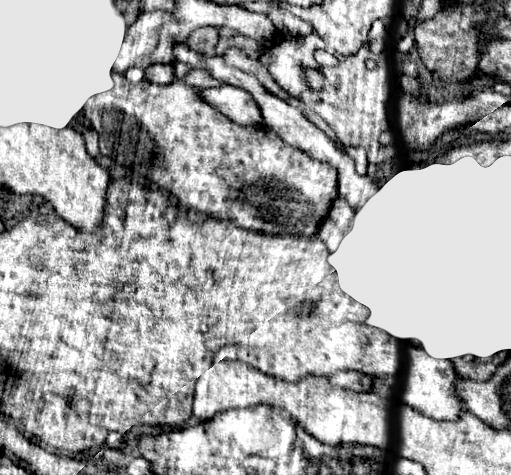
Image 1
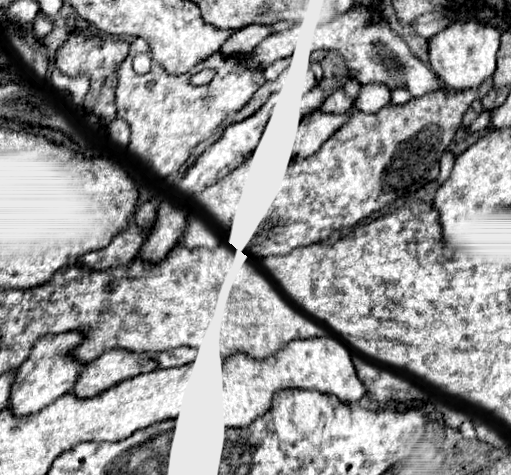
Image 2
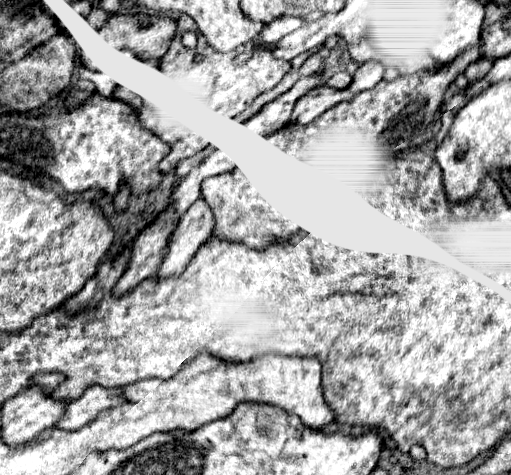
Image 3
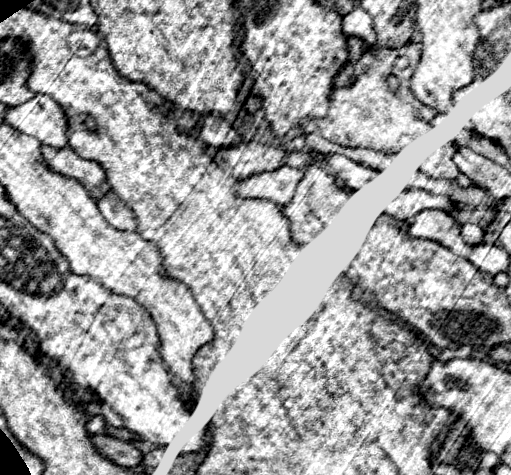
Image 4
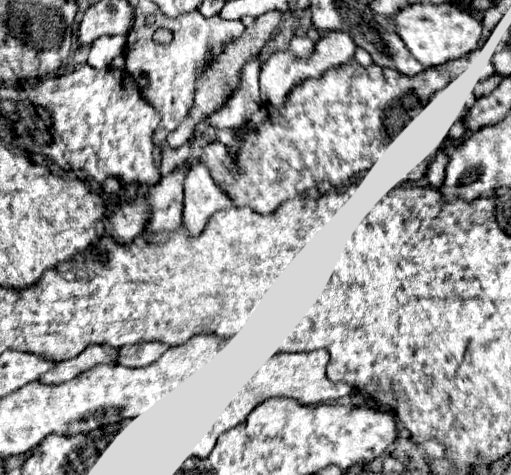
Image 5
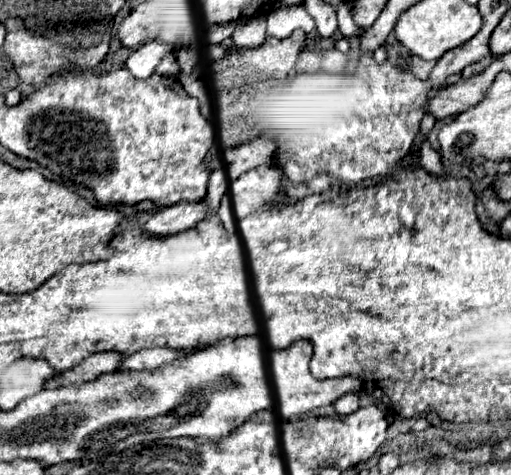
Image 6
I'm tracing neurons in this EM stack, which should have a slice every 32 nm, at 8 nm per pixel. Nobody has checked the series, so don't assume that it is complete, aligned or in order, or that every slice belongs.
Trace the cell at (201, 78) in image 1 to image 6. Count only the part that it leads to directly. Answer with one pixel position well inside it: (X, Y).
(336, 62)

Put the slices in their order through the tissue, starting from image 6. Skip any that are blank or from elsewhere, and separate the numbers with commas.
6, 5, 4, 3, 2, 1

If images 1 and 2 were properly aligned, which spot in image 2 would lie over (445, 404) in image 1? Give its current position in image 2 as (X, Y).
(31, 397)

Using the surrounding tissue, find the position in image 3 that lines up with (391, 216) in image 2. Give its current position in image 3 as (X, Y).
(397, 166)

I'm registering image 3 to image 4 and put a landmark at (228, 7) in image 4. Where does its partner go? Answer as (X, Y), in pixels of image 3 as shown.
(29, 189)

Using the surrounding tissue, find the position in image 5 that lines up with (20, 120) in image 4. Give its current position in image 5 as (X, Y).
(6, 387)

